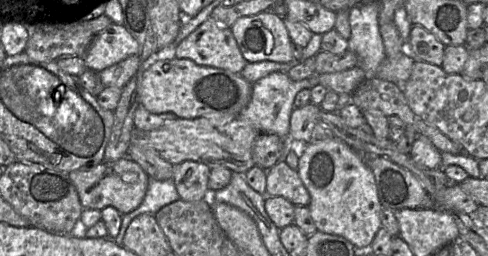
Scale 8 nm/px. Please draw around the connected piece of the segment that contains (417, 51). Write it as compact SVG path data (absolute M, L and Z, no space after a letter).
M419 24L412 25L407 50L416 60L436 66L441 66L444 60L445 45Z

